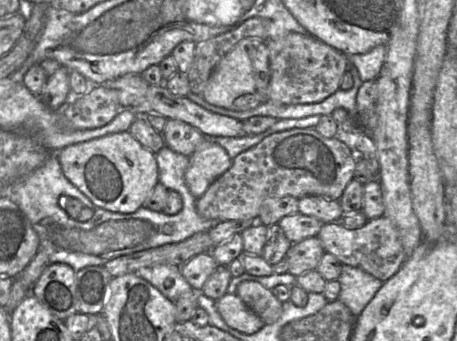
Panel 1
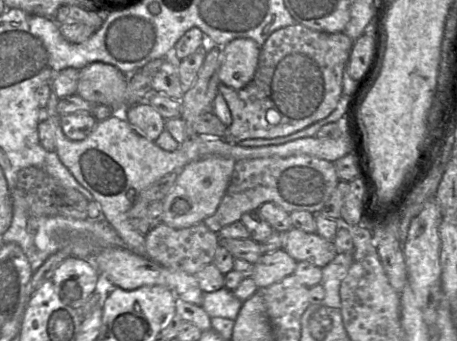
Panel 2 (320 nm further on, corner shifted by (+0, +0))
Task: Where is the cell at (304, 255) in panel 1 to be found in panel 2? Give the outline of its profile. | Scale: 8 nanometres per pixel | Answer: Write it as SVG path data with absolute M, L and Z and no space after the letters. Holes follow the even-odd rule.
M283 249L263 254L254 264L253 280L259 289L267 288L294 275L298 262Z

